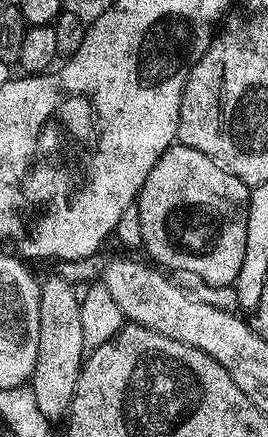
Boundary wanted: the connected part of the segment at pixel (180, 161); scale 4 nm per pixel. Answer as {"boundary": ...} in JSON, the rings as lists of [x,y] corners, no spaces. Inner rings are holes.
{"boundary":[[[175,143],[159,159],[159,163],[151,167],[151,175],[147,175],[147,183],[143,183],[137,196],[135,204],[139,211],[139,223],[143,227],[141,245],[154,257],[152,260],[166,270],[194,273],[199,280],[205,281],[206,286],[233,285],[247,251],[250,196],[250,186],[235,179],[235,175],[227,175],[227,171],[215,167],[207,155],[199,155],[199,151],[191,147]]]}

